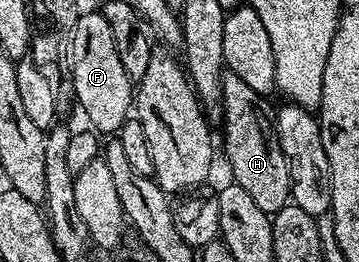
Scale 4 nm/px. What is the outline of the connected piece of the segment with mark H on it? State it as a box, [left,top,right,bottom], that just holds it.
[221,70,291,216]

